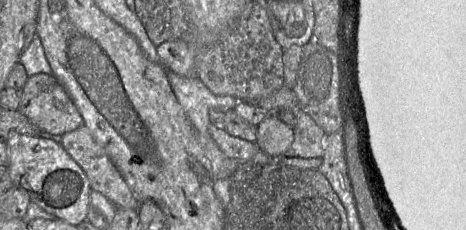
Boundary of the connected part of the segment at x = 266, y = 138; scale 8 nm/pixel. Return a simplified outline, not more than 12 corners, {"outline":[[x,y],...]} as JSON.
{"outline":[[274,116],[256,126],[256,145],[279,158],[293,128]]}

